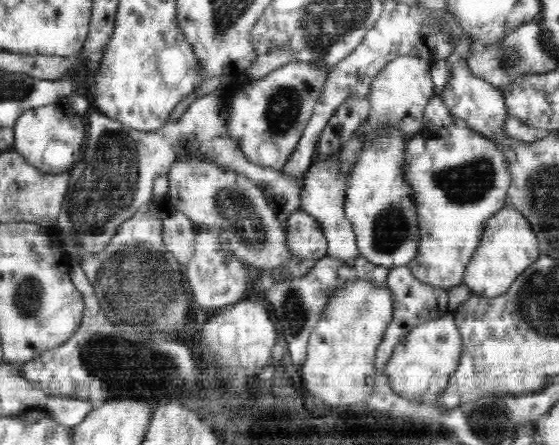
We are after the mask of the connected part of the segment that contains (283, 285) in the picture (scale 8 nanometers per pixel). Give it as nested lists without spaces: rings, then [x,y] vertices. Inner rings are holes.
[[[362,255],[352,262],[336,259],[336,257],[322,257],[302,277],[284,280],[266,287],[265,298],[272,304],[271,316],[277,325],[278,332],[288,344],[289,362],[294,365],[302,365],[307,359],[307,349],[311,336],[311,330],[319,321],[321,312],[324,310],[332,292],[340,284],[348,280],[364,279],[373,284],[386,284],[390,268],[374,264]]]

